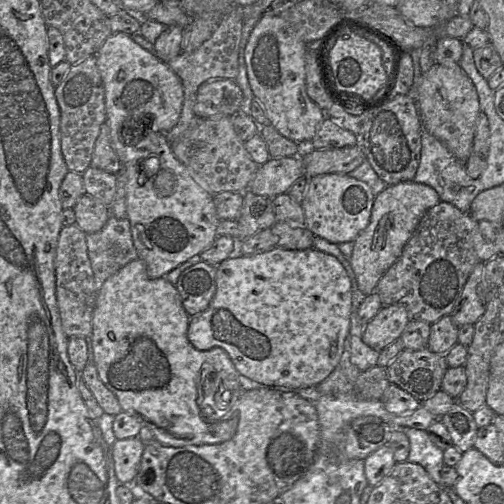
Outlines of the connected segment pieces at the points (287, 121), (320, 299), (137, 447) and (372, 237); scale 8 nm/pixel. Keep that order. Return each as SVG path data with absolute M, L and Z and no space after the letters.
M264 14L254 26L244 50L249 84L254 97L263 106L269 124L281 135L299 145L311 143L320 124L326 118L326 113L310 99L306 91L307 49L308 45L294 35L280 15Z
M275 247L269 251L252 256L234 254L215 267L216 292L214 297L207 309L192 316L189 322L188 339L197 350L204 351L212 349L213 347L223 348L240 374L267 387L299 390L318 385L332 373L344 354L344 343L350 330L350 313L352 306L351 281L345 268L337 258L314 248L288 250Z
M138 437L116 439L111 447L115 476L120 484L132 484L136 477L144 449Z
M414 180L388 185L375 196L369 224L353 241L350 257L358 287L363 294L369 295L375 292L381 277L401 256L421 218L440 201L435 189Z

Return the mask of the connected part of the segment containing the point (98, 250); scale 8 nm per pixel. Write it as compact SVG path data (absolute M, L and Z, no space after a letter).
M110 216L100 231L86 234L86 243L97 292L107 278L139 258L127 218Z

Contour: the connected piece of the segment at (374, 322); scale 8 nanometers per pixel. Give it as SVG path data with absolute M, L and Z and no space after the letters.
M404 305L383 306L365 324L362 340L372 349L381 352L401 336L409 322L409 312Z

